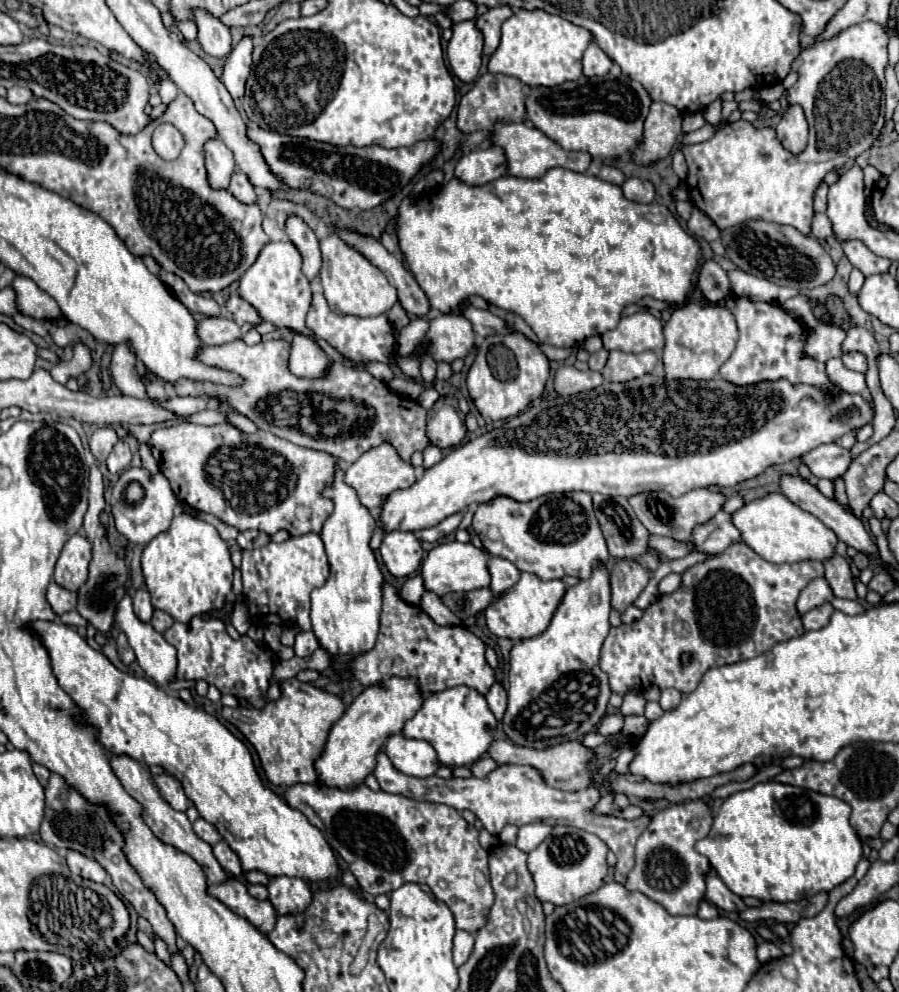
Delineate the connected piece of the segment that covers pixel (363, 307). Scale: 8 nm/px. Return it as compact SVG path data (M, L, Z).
M329 234L321 240L323 268L321 268L321 284L325 290L325 298L333 312L337 314L357 314L357 316L377 316L385 314L395 302L397 292L387 282L385 274L371 264L367 256L363 256L357 248L347 244L341 236Z

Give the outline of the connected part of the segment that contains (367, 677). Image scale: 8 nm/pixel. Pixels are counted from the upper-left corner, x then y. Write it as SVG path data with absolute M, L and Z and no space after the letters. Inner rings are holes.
M389 584L383 586L383 612L381 612L381 628L379 628L377 644L371 652L357 658L357 664L353 664L353 674L365 688L381 684L383 680L393 676L415 678L421 694L441 692L453 686L469 686L479 694L487 694L495 682L495 672L485 660L485 644L481 642L481 638L477 638L465 626L437 626L419 606L401 600L401 596Z

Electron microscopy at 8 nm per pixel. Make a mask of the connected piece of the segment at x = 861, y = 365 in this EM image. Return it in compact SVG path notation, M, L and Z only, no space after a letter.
M847 352L847 354L841 356L841 360L849 370L855 370L855 372L861 372L861 374L867 372L867 358L859 352Z

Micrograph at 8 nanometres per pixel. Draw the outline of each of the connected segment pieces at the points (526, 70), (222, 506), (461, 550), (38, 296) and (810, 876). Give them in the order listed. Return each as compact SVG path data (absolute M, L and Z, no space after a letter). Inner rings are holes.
M515 10L503 24L499 48L489 58L489 72L517 76L527 86L561 86L581 76L581 56L591 32L545 10Z
M183 422L155 430L151 436L151 452L179 500L197 510L213 514L221 522L235 526L241 532L261 530L269 536L279 530L287 530L291 536L303 536L309 532L319 534L327 516L333 512L333 502L323 496L323 490L335 480L337 458L327 452L297 446L265 430L243 434L229 424L201 426Z
M447 542L435 546L423 566L421 566L421 578L427 592L435 592L437 596L445 596L449 592L469 592L477 588L489 586L489 572L487 572L487 560L489 554L481 548L475 548L473 544L461 544L461 542Z
M17 276L13 280L11 288L17 294L15 306L21 314L25 314L33 320L49 320L49 322L61 318L61 310L59 310L57 302L47 292L43 292L33 280L29 280L25 276Z
M761 782L729 796L715 814L709 834L699 840L695 848L709 858L711 868L715 868L725 886L741 898L753 896L761 902L803 900L817 892L831 892L835 886L853 876L863 854L863 842L851 826L849 814L849 804L839 798L781 782Z

